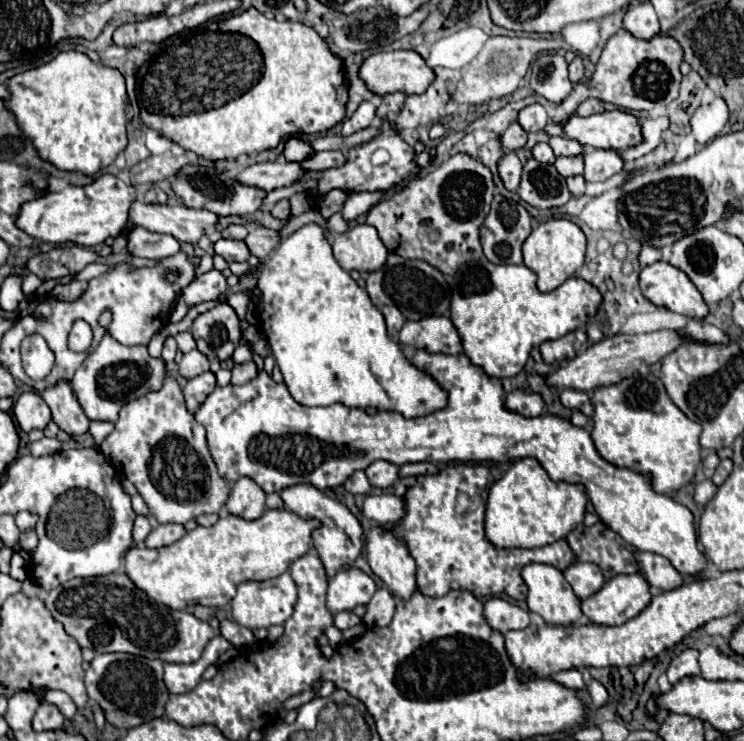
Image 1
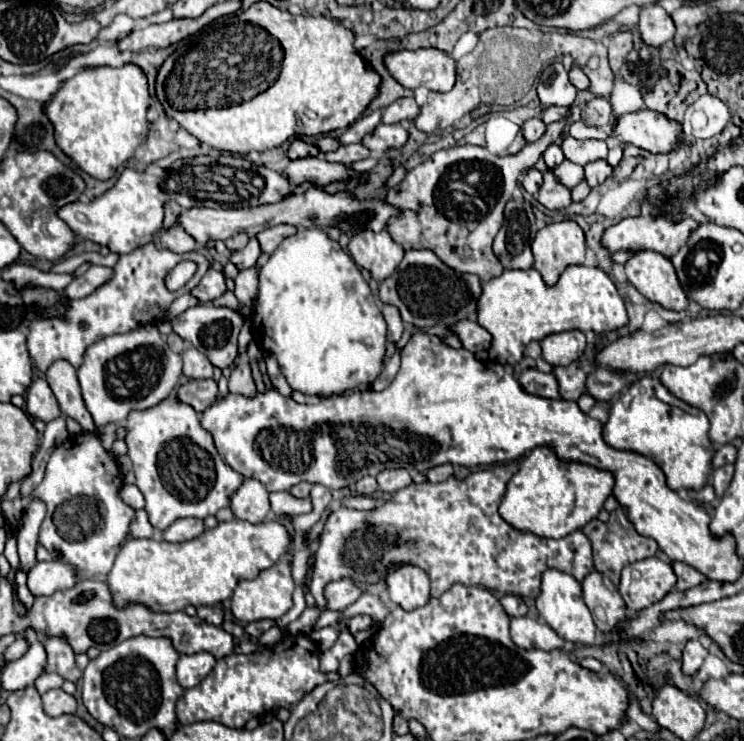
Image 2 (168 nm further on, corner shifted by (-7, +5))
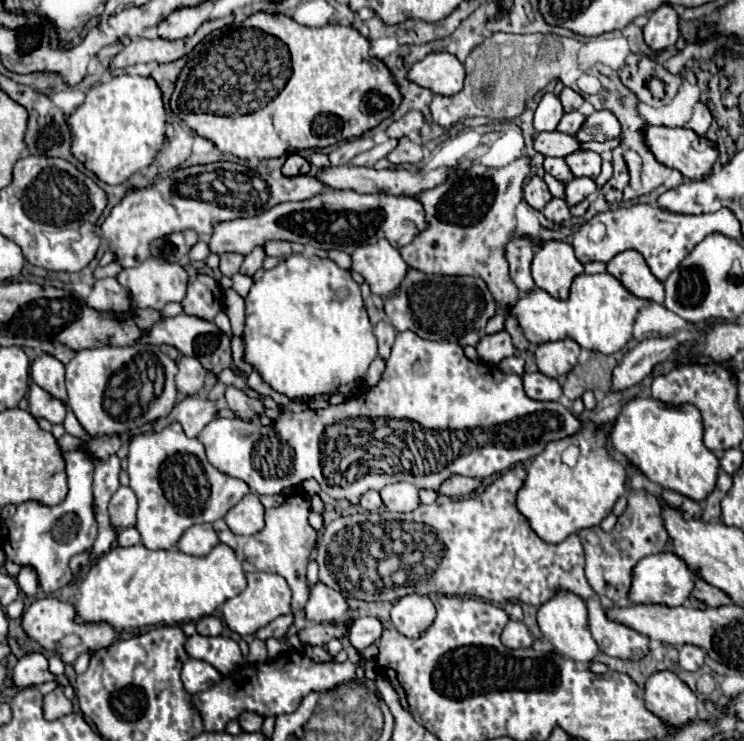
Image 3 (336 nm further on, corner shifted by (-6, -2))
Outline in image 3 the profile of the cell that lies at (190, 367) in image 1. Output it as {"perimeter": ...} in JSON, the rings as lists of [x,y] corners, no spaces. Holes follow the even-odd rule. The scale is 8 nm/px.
{"perimeter":[[[180,356],[178,358],[178,376],[176,376],[176,386],[180,392],[194,396],[204,388],[204,378],[206,378],[206,368],[192,358],[192,356]]]}

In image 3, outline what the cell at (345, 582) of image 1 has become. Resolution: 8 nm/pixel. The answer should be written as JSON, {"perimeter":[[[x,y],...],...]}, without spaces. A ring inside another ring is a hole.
{"perimeter":[[[318,582],[310,594],[310,600],[304,606],[304,612],[306,618],[314,624],[342,620],[348,612],[348,602],[340,592]]]}

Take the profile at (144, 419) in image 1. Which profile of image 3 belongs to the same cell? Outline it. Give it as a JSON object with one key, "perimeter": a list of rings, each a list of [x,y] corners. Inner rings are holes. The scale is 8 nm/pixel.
{"perimeter":[[[178,422],[162,432],[140,434],[130,442],[128,476],[130,488],[138,496],[136,528],[144,546],[152,550],[174,548],[186,528],[224,518],[250,492],[246,482],[216,470],[208,462],[204,446],[196,438],[188,438]]]}

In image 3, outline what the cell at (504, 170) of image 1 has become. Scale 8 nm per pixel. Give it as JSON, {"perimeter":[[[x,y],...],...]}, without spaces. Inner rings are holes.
{"perimeter":[[[532,176],[526,186],[524,186],[524,200],[536,208],[536,210],[542,210],[546,202],[552,200],[550,196],[550,190],[546,188],[546,182],[540,178],[540,176]]]}

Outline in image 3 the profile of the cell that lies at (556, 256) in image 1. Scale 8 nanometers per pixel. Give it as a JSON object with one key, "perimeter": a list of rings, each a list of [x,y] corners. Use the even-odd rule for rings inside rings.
{"perimeter":[[[562,240],[542,242],[532,260],[532,278],[536,286],[558,300],[568,298],[574,276],[582,272],[584,266],[576,258],[572,244]]]}

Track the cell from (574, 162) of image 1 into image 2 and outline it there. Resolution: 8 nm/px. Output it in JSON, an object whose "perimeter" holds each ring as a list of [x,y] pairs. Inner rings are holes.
{"perimeter":[[[567,159],[559,167],[555,167],[553,173],[555,173],[555,179],[561,185],[567,185],[569,189],[573,189],[579,181],[583,181],[583,167],[581,165],[575,165],[575,163],[567,161]]]}

